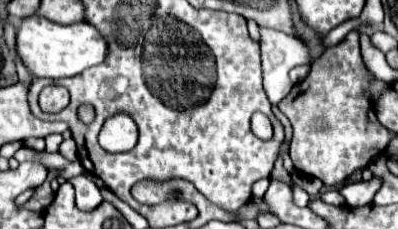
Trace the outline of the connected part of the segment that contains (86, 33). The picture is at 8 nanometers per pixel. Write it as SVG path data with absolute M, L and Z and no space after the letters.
M32 16L32 18L24 18L18 28L16 50L24 66L36 78L58 80L58 78L78 76L82 70L102 64L108 56L108 42L100 34L100 30L88 22L64 26L42 16Z

